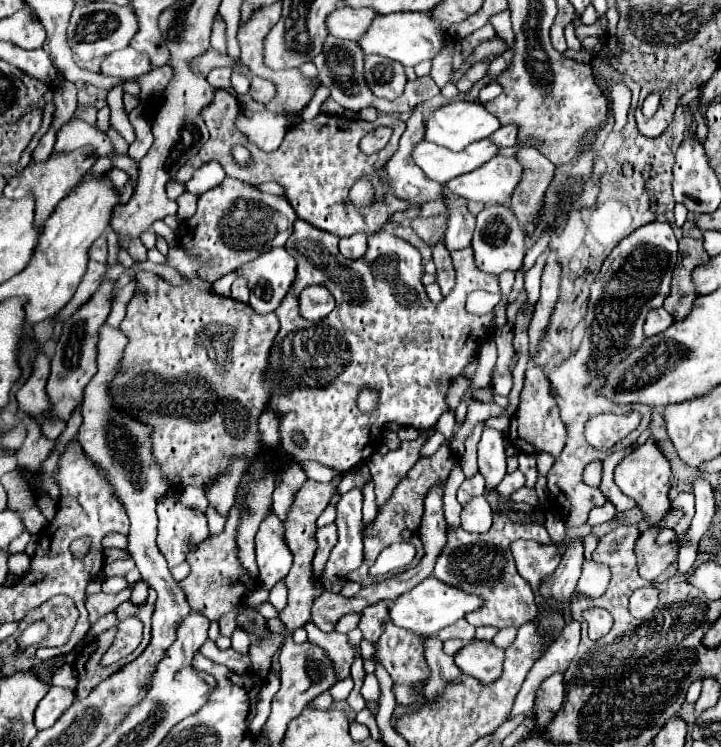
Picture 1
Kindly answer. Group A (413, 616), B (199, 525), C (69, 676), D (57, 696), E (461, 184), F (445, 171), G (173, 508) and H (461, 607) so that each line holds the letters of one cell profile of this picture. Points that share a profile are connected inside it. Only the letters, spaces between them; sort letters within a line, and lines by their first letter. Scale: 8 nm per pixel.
A H
B G
C
D
E
F

